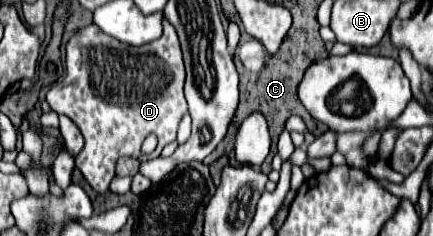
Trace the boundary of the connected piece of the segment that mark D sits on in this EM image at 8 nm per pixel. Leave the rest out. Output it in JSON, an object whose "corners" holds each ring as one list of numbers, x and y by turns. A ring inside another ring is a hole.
{"corners":[[163,18,161,38,133,48,99,32,95,24,89,24,71,36,65,50,65,78,51,86,47,102,57,114,69,116,79,126,85,146,75,156,75,166,95,192,105,194,109,182,115,178,115,160,133,156,145,162,157,158,163,146,175,140,179,120,187,112,183,96,185,68,177,32,169,20],[151,132,157,134,159,144,151,154,143,156,141,144]]}

